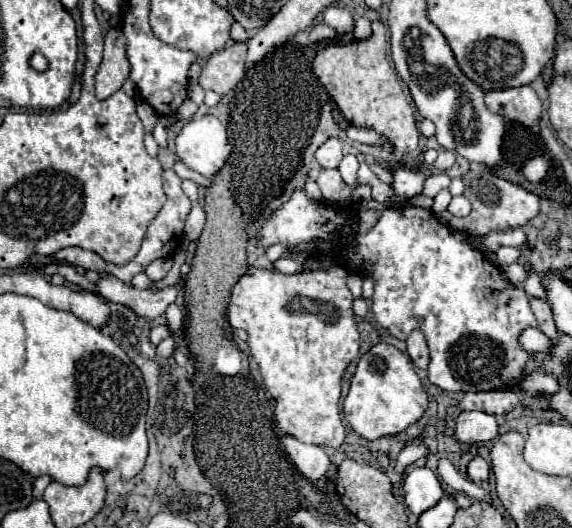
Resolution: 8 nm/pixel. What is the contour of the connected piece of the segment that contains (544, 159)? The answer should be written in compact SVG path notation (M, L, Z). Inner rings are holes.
M536 155L536 159L528 161L524 167L524 175L528 181L540 181L540 177L546 177L550 171L550 157L548 155Z

